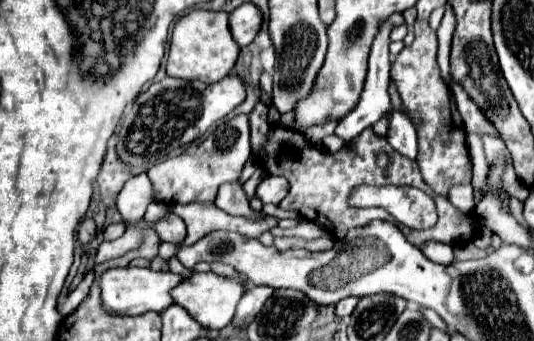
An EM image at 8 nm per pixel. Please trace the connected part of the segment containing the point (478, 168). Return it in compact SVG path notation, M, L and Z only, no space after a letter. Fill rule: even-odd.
M476 133L467 134L466 139L473 163L473 177L471 184L475 191L481 191L488 175L488 165L486 162L482 141Z

